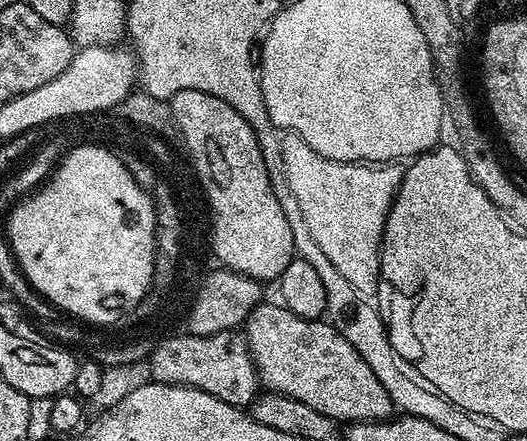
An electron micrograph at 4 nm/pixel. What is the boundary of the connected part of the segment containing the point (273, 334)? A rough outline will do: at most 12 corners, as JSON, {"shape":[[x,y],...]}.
{"shape":[[257,305],[265,390],[337,423],[393,416],[386,387],[331,323]]}

